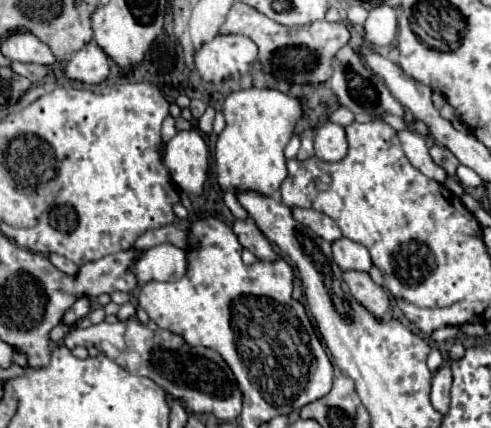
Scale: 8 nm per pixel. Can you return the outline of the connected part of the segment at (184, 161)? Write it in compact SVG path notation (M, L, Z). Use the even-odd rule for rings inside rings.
M179 131L165 145L165 165L181 191L189 195L203 193L209 169L209 149L197 131Z

